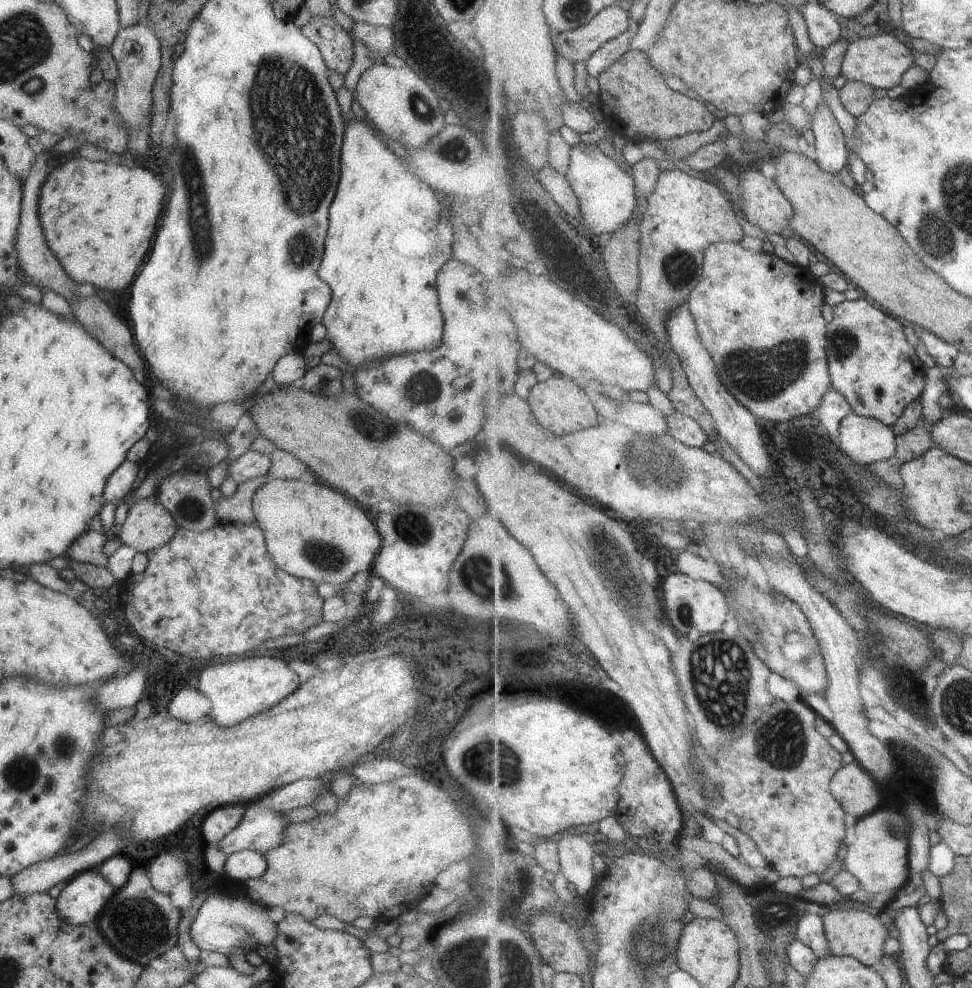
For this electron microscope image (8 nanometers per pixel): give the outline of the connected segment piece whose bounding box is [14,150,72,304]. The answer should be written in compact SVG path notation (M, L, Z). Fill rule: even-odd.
M44 150L37 154L34 160L34 165L31 167L29 174L24 178L22 184L22 195L20 198L20 215L19 222L16 226L15 248L18 258L18 268L24 272L25 281L33 282L33 284L47 288L55 294L62 296L69 304L67 298L71 297L68 287L70 285L70 278L63 272L63 268L59 266L59 262L55 260L55 256L49 252L49 247L45 242L41 225L38 221L37 214L37 199L39 196L39 189L45 177L51 171L45 162L51 155L51 152Z

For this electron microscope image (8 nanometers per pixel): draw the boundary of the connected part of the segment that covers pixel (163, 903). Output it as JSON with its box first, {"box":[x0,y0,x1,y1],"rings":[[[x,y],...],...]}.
{"box":[94,865,181,967],"rings":[[[134,865],[127,882],[114,891],[94,925],[107,944],[121,956],[147,967],[150,960],[167,952],[177,942],[177,924],[181,916],[171,905],[169,895],[156,891],[143,866]]]}

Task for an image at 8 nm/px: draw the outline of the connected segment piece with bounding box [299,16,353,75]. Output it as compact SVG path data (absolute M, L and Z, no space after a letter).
M311 16L299 29L317 46L329 73L344 75L349 70L353 58L352 40L332 16Z

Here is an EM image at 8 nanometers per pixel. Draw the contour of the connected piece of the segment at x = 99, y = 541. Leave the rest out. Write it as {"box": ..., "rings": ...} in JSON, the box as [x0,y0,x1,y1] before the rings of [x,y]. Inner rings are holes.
{"box":[66,528,109,567],"rings":[[[87,528],[69,545],[66,554],[77,563],[105,567],[107,557],[102,548],[109,536]]]}

